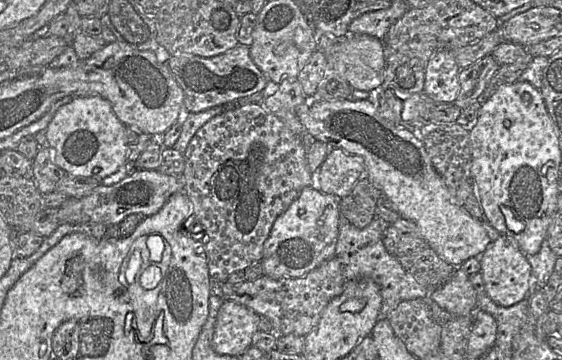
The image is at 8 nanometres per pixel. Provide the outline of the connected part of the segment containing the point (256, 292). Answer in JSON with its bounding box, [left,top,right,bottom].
[210,256,345,336]

